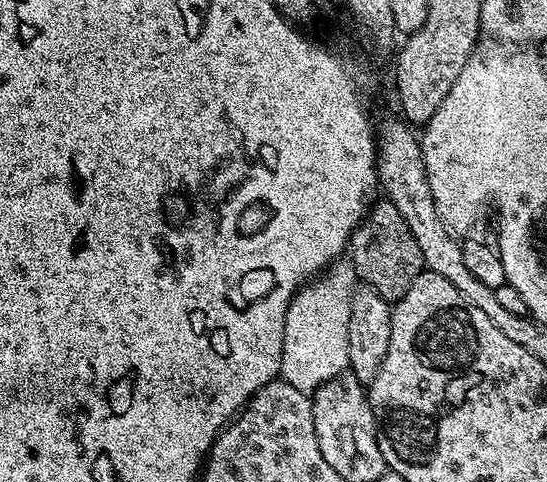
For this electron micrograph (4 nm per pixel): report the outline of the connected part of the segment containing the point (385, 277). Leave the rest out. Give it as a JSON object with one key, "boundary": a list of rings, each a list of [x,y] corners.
{"boundary":[[[387,200],[373,201],[367,207],[364,217],[350,236],[346,254],[356,272],[357,279],[390,304],[406,296],[412,281],[426,269],[422,250],[414,238],[414,233],[411,232],[394,204]]]}

